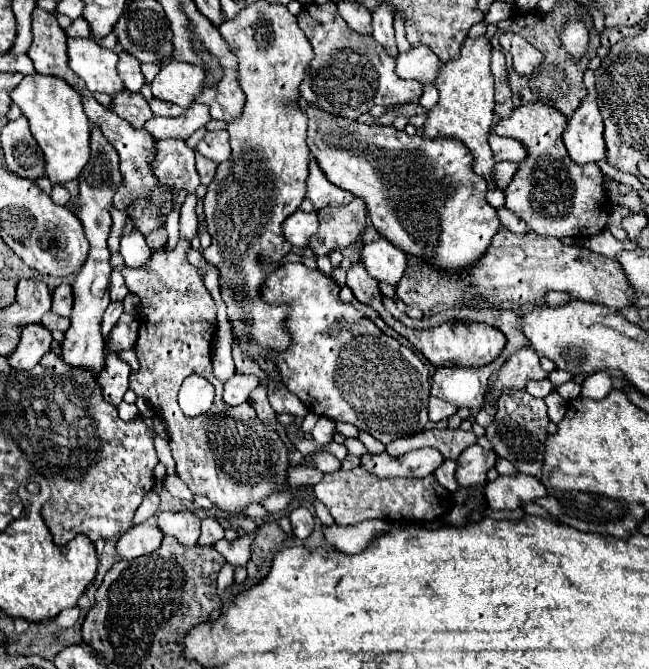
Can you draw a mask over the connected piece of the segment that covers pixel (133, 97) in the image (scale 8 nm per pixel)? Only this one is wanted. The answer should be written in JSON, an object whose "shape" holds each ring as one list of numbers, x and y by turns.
{"shape":[[122,90,120,94,114,96,114,112,128,120,134,128,142,128,146,120,152,118,152,110,146,102,146,98,142,94,130,92,130,90]]}

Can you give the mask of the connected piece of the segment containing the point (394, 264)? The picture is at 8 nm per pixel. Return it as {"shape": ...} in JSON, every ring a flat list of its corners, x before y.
{"shape":[[378,238,376,242,366,244,362,256,364,256,362,262,366,272,378,282,396,284,404,274,406,256,400,248,390,244,386,238]]}

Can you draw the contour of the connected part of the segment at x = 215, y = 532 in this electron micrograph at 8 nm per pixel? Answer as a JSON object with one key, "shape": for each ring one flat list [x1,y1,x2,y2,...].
{"shape":[[204,518,202,520,202,536,200,536,200,542,198,544,212,546,212,544,216,544,222,538,224,538,222,524,216,518]]}

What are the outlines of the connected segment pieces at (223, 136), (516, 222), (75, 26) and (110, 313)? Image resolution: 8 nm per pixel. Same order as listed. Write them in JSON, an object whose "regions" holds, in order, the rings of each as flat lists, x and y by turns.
{"regions":[[[226,130,206,132,206,136,198,142,196,148,206,158,212,158,214,162,224,162,230,156,230,144,228,144]],[[506,206,498,208,498,218,500,218,500,222,502,222,508,230,514,230,516,234,526,234,526,232,528,232,526,222,522,222,520,218,516,218,516,214,512,214]],[[84,18,72,20,72,24,64,32,66,32,66,38,88,38,90,36,90,28,86,26]],[[111,302,108,308,106,308,104,320,101,323,101,331,106,336,106,340,108,340,108,334,112,332,112,328,116,326,120,314,122,314,122,302]]]}

